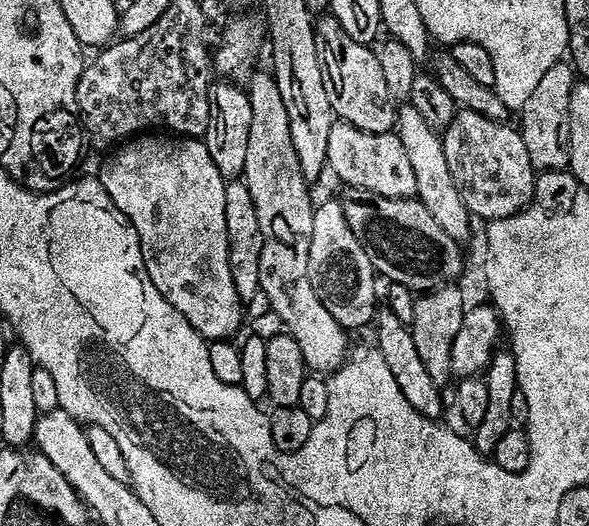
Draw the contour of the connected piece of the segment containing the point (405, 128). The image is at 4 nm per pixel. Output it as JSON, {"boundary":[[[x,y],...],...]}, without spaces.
{"boundary":[[[410,106],[398,109],[397,135],[401,146],[405,146],[405,154],[409,154],[409,163],[413,165],[413,174],[417,174],[417,190],[419,191],[417,199],[419,203],[426,206],[429,214],[433,214],[433,218],[437,218],[437,226],[441,226],[441,230],[445,230],[445,234],[449,234],[449,238],[453,238],[460,246],[466,245],[466,240],[471,236],[473,217],[457,190],[455,179],[449,170],[449,162],[445,162],[445,146],[442,135],[436,129],[431,128],[429,122],[425,122],[425,118],[421,118],[421,114],[417,114],[417,110]]]}

